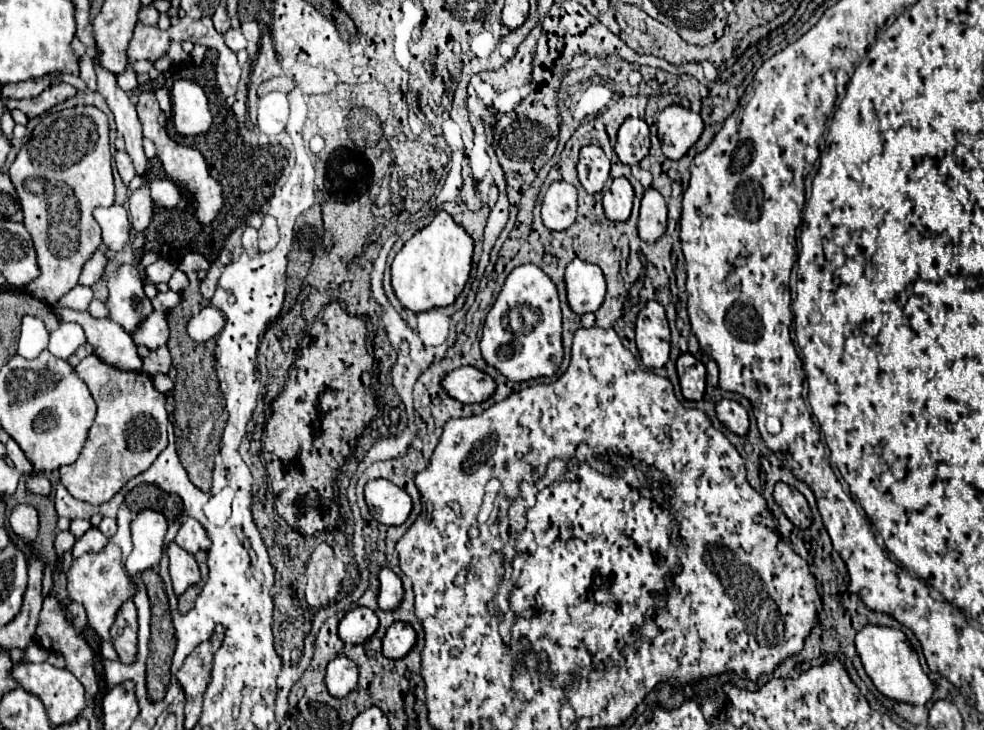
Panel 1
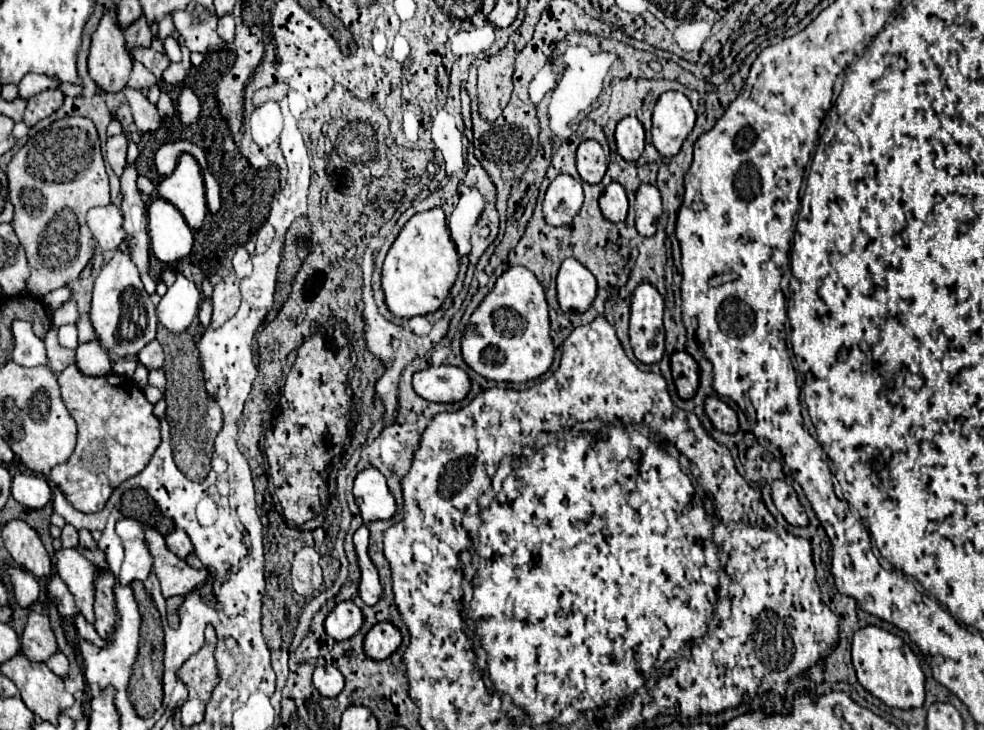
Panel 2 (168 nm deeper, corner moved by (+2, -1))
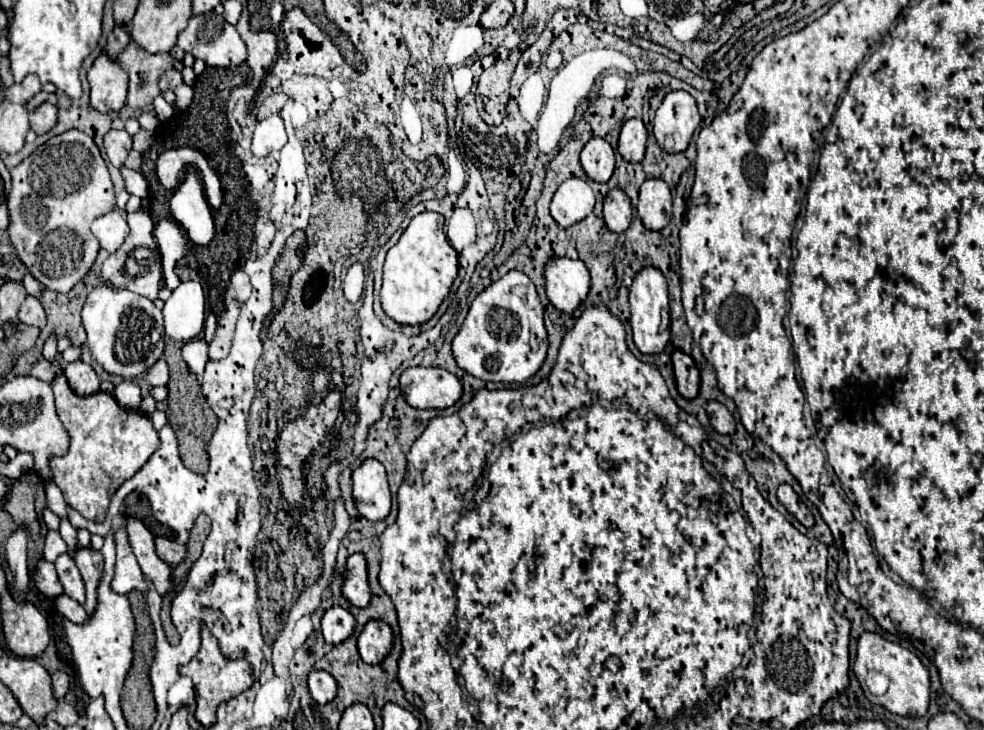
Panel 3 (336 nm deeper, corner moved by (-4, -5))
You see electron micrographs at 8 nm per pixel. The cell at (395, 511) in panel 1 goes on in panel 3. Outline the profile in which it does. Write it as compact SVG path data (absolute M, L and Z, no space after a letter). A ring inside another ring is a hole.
M368 458L352 472L352 498L356 510L370 520L382 520L390 514L390 490L384 466Z

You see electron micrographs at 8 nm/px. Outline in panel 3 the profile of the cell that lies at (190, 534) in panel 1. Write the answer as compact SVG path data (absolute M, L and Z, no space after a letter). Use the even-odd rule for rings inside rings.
M154 538L154 544L156 544L158 558L162 562L166 562L168 566L176 566L186 556L186 548L182 544L168 540L168 538Z

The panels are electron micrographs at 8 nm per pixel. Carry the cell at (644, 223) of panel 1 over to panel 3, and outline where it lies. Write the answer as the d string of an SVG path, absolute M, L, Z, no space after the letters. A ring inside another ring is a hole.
M648 178L640 186L638 214L646 228L662 230L672 218L672 194L662 178Z

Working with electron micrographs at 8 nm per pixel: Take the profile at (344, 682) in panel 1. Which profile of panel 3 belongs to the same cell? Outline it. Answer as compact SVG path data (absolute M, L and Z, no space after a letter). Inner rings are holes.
M312 670L308 674L308 690L310 690L310 696L318 704L328 704L334 700L338 686L336 686L336 680L332 678L332 674L328 674L324 670Z

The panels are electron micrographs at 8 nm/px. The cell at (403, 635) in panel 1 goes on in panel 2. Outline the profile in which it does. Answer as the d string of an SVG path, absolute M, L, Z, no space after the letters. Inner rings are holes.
M380 622L368 632L364 640L364 650L372 660L386 660L398 650L400 644L402 632L392 622Z

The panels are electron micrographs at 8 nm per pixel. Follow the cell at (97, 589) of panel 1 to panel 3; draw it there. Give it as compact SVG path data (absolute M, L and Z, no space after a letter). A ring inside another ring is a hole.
M62 554L56 558L54 562L58 578L64 586L64 594L68 594L70 598L74 598L76 602L84 604L84 586L82 586L82 576L78 574L78 566L74 566L74 560L70 558L70 554Z

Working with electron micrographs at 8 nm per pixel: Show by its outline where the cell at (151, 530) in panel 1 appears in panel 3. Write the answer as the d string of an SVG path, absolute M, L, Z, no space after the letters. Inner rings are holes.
M124 528L116 530L114 542L116 542L116 564L114 564L114 578L110 582L110 588L116 594L128 594L132 590L146 592L144 574L142 570L138 570L138 562L134 562L134 554L130 554L130 544Z

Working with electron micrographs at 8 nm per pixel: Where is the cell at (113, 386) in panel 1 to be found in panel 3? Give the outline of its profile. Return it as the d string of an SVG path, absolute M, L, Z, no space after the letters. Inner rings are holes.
M64 374L52 382L52 390L58 418L70 436L68 452L50 458L52 478L62 490L68 506L92 522L104 522L114 490L118 490L126 478L132 478L138 466L158 448L158 432L148 416L120 408L114 396L106 392L78 396L68 386Z

